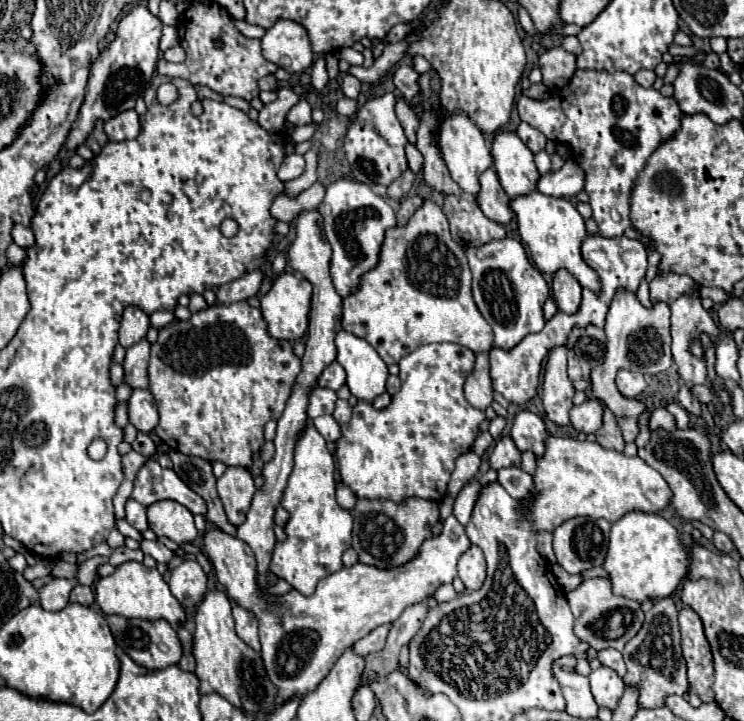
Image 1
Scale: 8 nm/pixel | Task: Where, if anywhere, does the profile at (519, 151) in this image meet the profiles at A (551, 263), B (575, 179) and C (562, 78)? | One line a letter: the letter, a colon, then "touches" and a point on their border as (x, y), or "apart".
A: touches (523, 194)
B: touches (537, 181)
C: apart

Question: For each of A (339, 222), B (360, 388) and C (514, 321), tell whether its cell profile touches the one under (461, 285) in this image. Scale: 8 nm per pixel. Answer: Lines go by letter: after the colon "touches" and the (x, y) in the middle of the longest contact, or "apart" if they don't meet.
A: touches (374, 266)
B: touches (367, 342)
C: touches (473, 298)

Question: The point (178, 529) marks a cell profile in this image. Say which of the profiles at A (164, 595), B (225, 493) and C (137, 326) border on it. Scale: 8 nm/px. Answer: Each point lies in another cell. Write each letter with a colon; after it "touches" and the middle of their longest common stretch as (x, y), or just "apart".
A: apart
B: apart
C: apart

